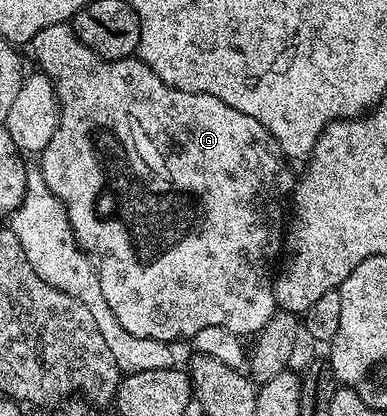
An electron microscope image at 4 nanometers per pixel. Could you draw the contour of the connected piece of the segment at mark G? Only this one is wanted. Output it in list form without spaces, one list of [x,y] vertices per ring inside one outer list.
[[[72,23],[56,24],[39,30],[39,34],[35,34],[31,41],[31,55],[39,72],[53,83],[60,108],[54,137],[39,153],[43,182],[47,182],[51,194],[55,194],[59,202],[63,202],[79,247],[95,258],[103,296],[107,298],[107,306],[111,306],[115,318],[119,318],[119,326],[123,326],[127,334],[135,334],[135,338],[170,342],[188,341],[207,326],[227,326],[227,330],[242,338],[261,332],[263,326],[271,322],[274,312],[278,311],[277,299],[273,293],[274,277],[271,272],[269,276],[269,243],[282,239],[283,225],[287,220],[287,201],[292,197],[295,187],[295,172],[293,176],[289,169],[290,161],[275,142],[273,135],[262,124],[255,122],[251,114],[243,114],[243,110],[235,110],[235,106],[227,106],[227,102],[211,94],[184,92],[167,86],[167,82],[163,82],[163,78],[159,78],[159,74],[155,74],[155,70],[151,70],[151,66],[147,66],[140,58],[99,58],[91,50],[87,50],[83,42],[79,42]]]

